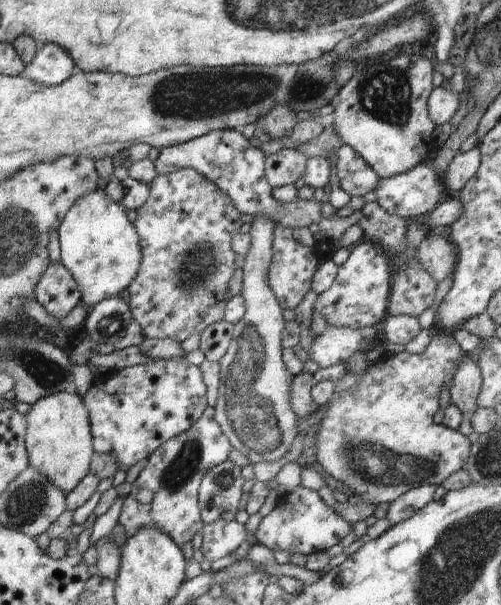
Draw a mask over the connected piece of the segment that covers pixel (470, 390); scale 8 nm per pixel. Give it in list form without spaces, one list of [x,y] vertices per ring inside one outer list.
[[[466,355],[449,385],[450,403],[462,411],[458,430],[466,436],[474,431],[471,418],[478,408],[478,397],[482,388],[479,366]]]

